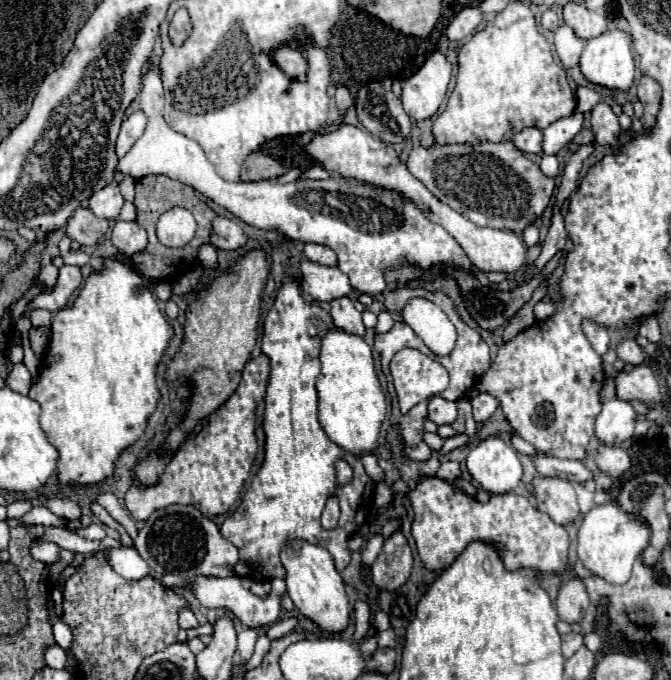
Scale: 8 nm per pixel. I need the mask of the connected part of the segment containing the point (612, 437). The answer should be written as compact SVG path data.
M610 400L602 406L602 412L596 418L594 434L602 444L616 446L632 438L634 424L636 424L634 408L630 404L612 404Z

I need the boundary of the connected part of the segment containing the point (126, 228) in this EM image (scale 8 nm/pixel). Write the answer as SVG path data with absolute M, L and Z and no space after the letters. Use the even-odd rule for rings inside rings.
M116 222L110 240L126 256L142 252L148 244L146 230L138 222Z

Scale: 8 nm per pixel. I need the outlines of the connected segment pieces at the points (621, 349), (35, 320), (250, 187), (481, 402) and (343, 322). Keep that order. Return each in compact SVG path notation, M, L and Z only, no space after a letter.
M632 338L622 340L620 346L616 348L616 354L618 358L622 358L626 364L632 364L632 366L640 366L644 362L644 352Z
M34 310L32 316L30 316L30 320L32 320L32 326L34 328L38 328L38 326L48 328L50 326L50 320L52 320L52 314L48 310Z
M150 66L140 92L140 110L148 118L148 126L132 150L118 160L116 172L130 174L136 180L148 174L164 174L192 186L254 228L282 232L294 242L324 244L338 254L338 270L348 276L352 288L370 296L384 292L386 268L416 264L426 270L434 264L450 264L472 270L472 264L460 244L442 226L430 222L410 200L404 200L396 192L342 176L328 180L298 178L288 184L280 184L276 180L228 182L220 178L204 156L200 144L174 132L166 124L162 118L162 108L162 80Z
M476 394L472 398L472 414L476 422L486 422L498 406L498 400L492 394Z
M340 296L330 302L330 316L334 320L334 326L364 336L366 328L362 324L362 314L354 308L354 302L348 296Z

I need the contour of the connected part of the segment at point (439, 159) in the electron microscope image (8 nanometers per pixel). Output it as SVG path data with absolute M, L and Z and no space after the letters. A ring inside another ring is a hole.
M498 142L498 144L450 144L450 146L432 146L432 148L414 148L408 162L408 170L416 176L438 200L460 212L462 216L470 218L478 226L500 228L500 230L514 230L522 232L528 224L532 224L550 204L554 196L554 180L544 176L538 164L528 160L512 142Z

